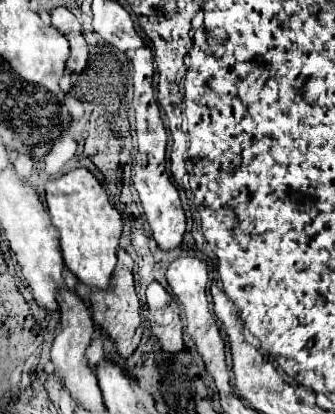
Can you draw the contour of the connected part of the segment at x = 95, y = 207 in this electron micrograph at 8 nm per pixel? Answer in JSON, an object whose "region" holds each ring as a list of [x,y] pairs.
{"region":[[[84,167],[52,179],[44,187],[46,205],[54,227],[60,233],[60,249],[66,267],[86,285],[104,289],[116,267],[116,249],[122,233],[122,217],[110,203],[100,181]]]}

